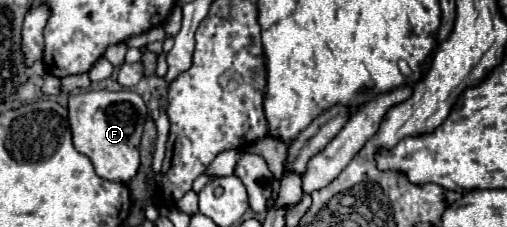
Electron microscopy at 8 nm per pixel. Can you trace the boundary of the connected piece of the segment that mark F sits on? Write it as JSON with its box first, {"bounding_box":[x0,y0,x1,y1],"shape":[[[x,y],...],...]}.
{"bounding_box":[68,90,148,184],"shape":[[[90,90],[72,94],[68,98],[68,122],[72,130],[74,148],[88,156],[94,172],[110,182],[128,184],[140,166],[140,136],[144,128],[144,120],[148,116],[144,100],[134,90]]]}

